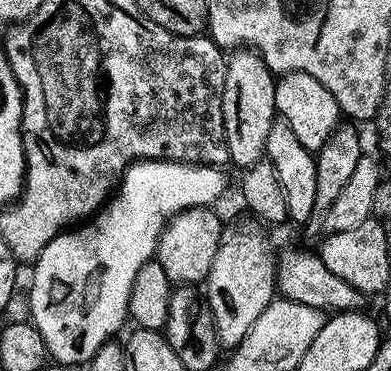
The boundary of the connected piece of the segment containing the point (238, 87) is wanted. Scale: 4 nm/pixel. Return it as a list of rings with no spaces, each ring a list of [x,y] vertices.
[[[239,47],[227,57],[227,70],[225,71],[225,91],[223,92],[223,122],[225,123],[225,135],[227,146],[231,156],[230,164],[236,165],[239,171],[247,169],[253,163],[264,160],[267,152],[267,140],[273,123],[277,120],[275,111],[275,83],[271,68],[263,62],[258,52]]]

